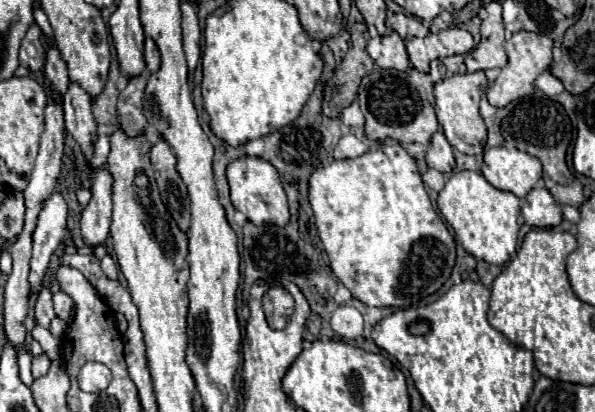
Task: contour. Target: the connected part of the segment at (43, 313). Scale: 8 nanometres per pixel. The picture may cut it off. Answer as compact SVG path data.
M44 285L44 289L38 293L34 313L36 313L38 325L42 325L42 327L46 327L46 329L48 329L52 317L56 317L54 309L52 309L52 293L50 293L50 287L48 287L48 285Z

